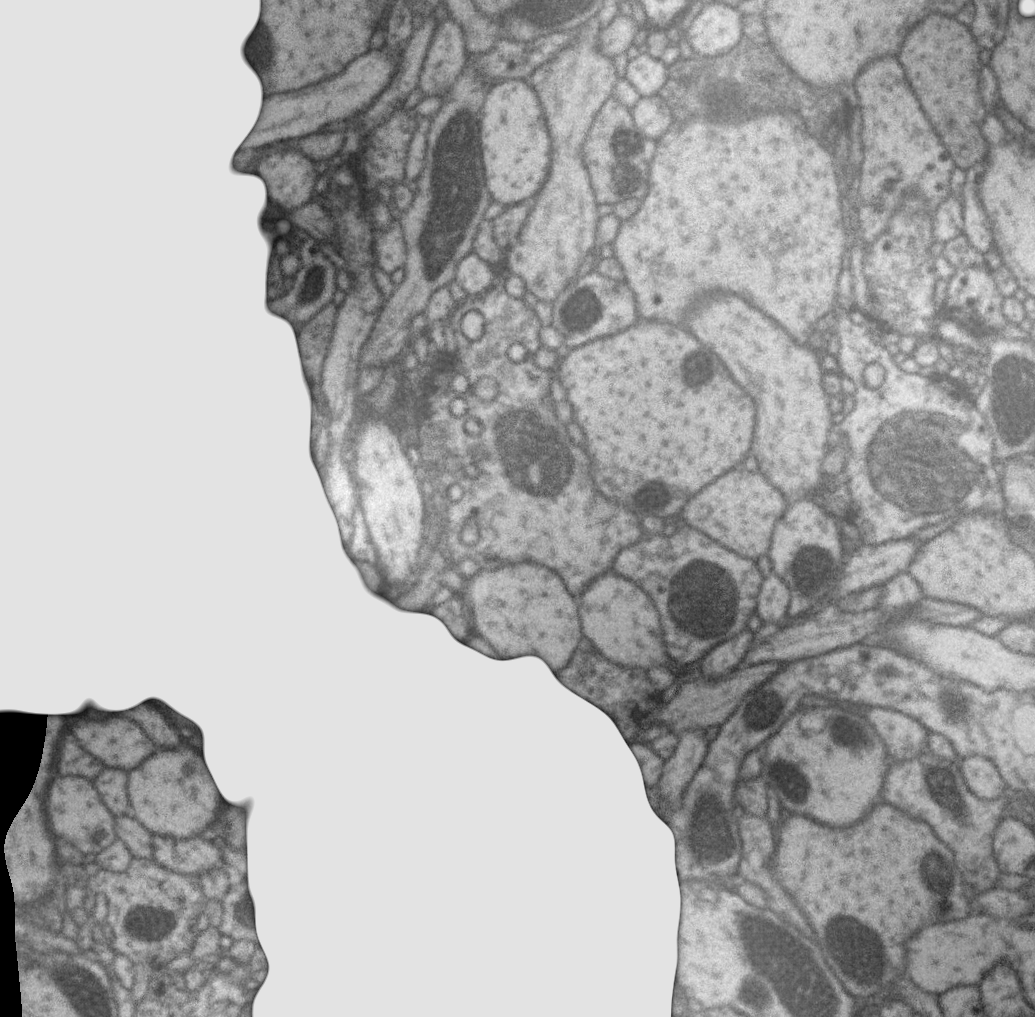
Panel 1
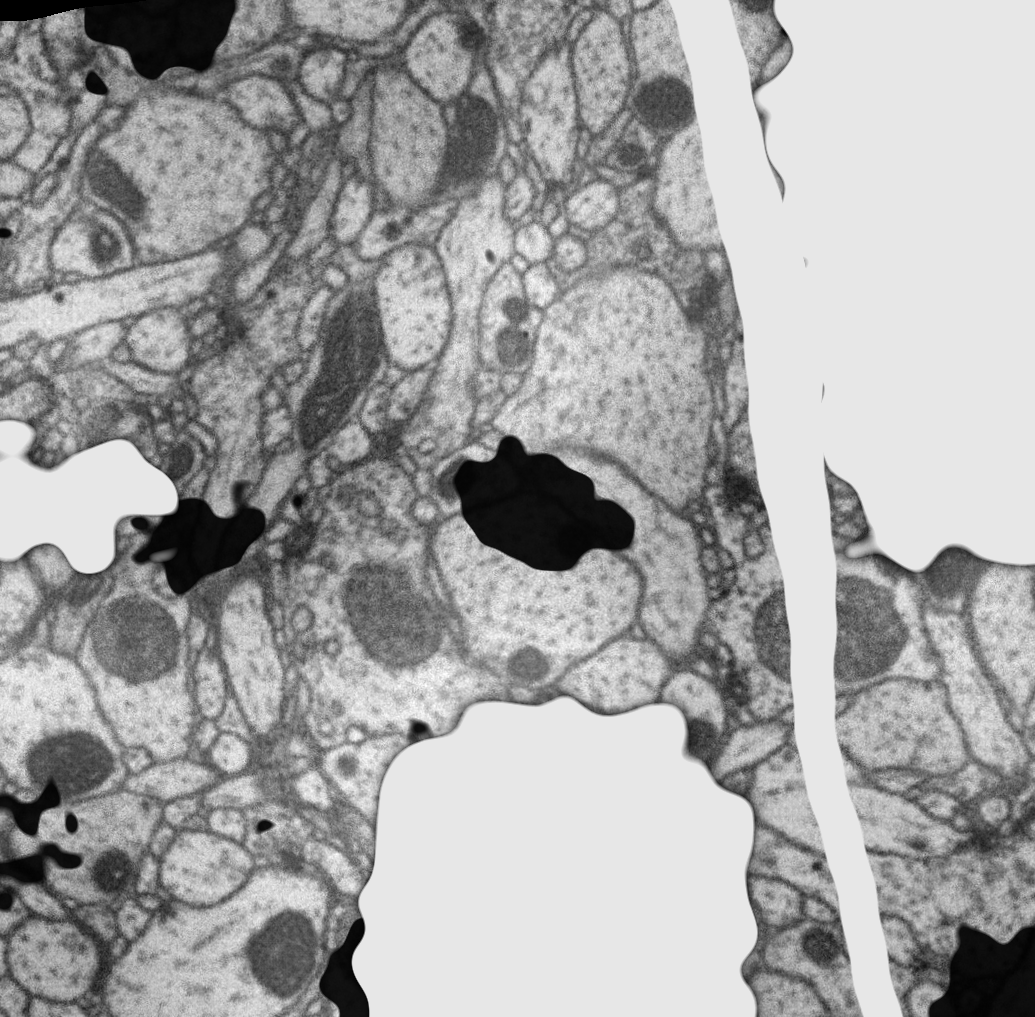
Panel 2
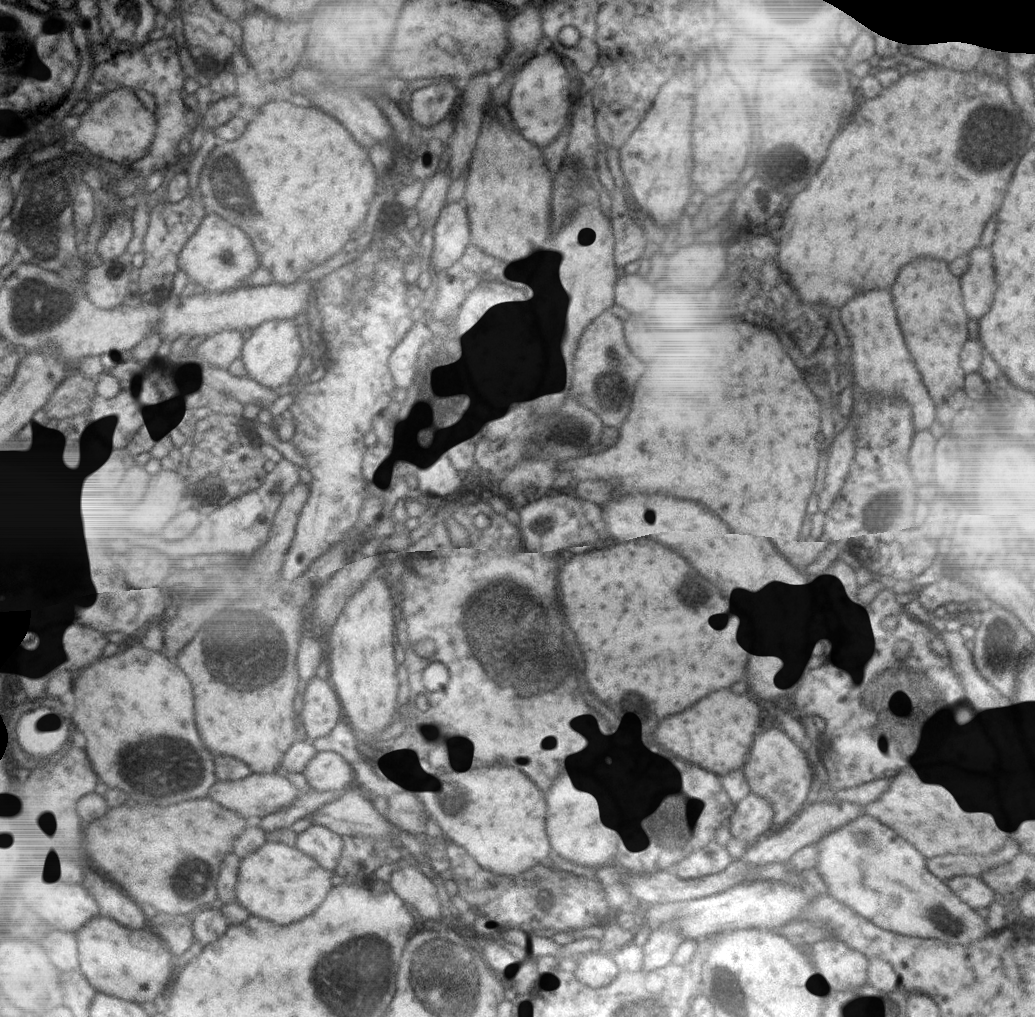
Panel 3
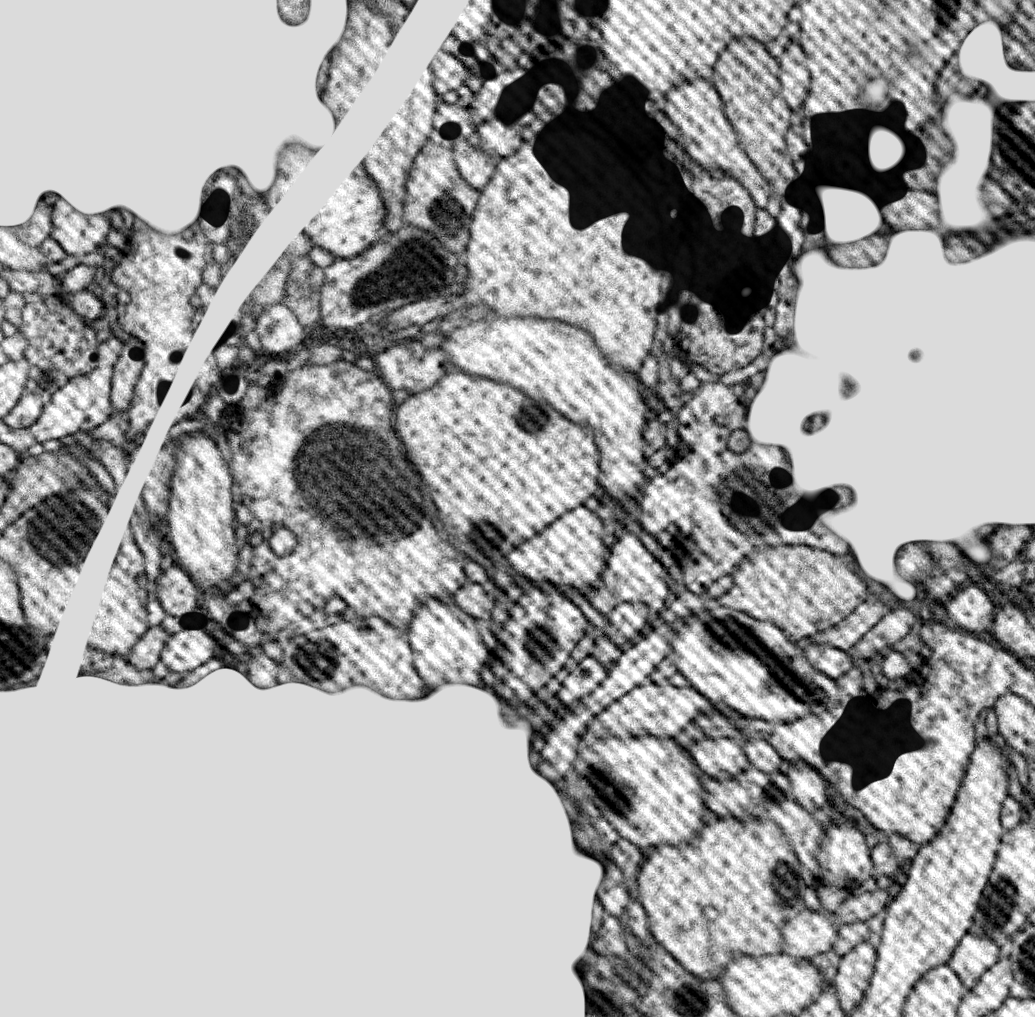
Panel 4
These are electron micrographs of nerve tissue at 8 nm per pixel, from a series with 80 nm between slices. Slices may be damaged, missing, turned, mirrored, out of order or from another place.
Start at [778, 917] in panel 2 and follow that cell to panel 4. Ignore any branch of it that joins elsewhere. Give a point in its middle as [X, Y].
[724, 759]

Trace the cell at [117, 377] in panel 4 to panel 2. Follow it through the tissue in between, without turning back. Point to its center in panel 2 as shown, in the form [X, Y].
[137, 653]

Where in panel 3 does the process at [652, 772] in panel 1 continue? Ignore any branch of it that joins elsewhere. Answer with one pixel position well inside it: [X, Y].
[596, 970]

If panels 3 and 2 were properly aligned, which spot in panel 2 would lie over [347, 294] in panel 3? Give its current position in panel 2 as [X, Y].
[243, 266]

